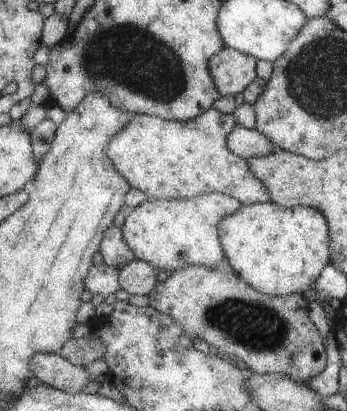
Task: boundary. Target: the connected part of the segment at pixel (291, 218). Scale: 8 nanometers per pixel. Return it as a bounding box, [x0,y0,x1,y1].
[218,202,329,296]

